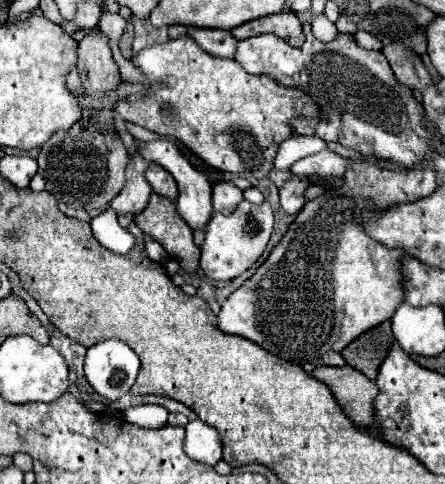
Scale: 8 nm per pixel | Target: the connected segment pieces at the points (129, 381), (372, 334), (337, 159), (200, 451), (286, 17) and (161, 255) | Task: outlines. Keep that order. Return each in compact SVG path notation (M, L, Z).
M106 339L86 351L84 375L90 387L108 401L130 391L140 369L138 355L118 339Z
M390 321L366 331L364 335L360 335L356 341L352 341L344 351L342 357L346 359L346 363L354 369L358 369L360 373L364 373L368 379L376 379L378 375L378 367L382 365L384 357L388 355L388 351L394 345L394 335L390 329Z
M320 151L310 157L304 157L292 165L292 175L304 175L304 177L344 177L350 161L332 153L332 151Z
M200 419L190 421L184 437L184 453L204 465L216 465L222 459L222 441L214 427L202 423Z
M278 13L278 15L266 15L260 19L252 19L248 23L242 23L232 29L232 35L236 39L254 37L260 33L274 33L288 41L292 47L300 47L304 43L304 31L302 23L294 13Z
M150 238L145 241L145 252L152 261L158 263L162 263L168 257L164 248L157 241Z

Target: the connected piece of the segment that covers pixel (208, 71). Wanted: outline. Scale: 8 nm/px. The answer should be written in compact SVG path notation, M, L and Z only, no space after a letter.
M178 37L160 45L150 45L138 53L134 65L148 77L148 85L160 85L160 89L154 91L150 97L144 95L136 103L128 103L126 99L118 101L116 111L120 113L120 117L158 135L176 137L202 161L218 171L246 173L248 177L264 179L274 167L278 145L294 135L290 121L298 117L320 115L320 109L302 89L288 89L268 75L252 75L244 71L234 59L212 57L210 53L204 53L200 45L194 43L190 37Z

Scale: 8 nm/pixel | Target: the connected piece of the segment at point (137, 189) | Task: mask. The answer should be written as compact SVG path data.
M140 149L130 155L130 161L126 165L126 185L110 203L116 213L140 213L146 207L152 193L152 187L144 177L148 165L150 161L144 161L144 157L140 157Z

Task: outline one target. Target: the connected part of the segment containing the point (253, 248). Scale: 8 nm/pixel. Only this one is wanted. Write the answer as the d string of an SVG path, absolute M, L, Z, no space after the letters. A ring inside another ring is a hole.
M242 201L232 215L214 213L206 227L206 241L202 245L200 267L214 281L230 281L242 275L248 267L252 267L262 251L266 249L274 225L274 211L268 201L254 205L250 201Z

